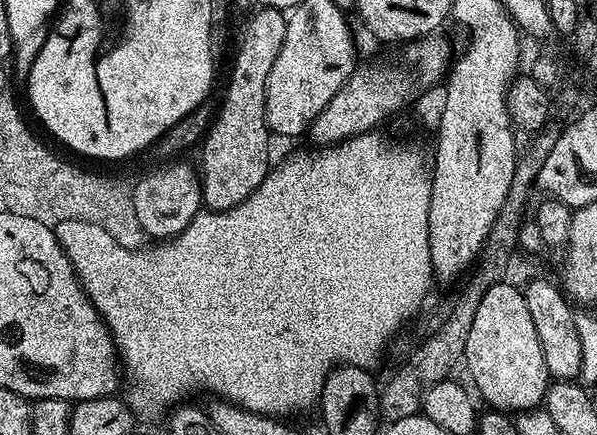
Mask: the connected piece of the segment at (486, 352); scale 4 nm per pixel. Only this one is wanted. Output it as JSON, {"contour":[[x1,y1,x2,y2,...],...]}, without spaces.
{"contour":[[504,280,489,288,477,307,469,338,465,343,465,367,475,381,474,389,479,389,478,397,488,402,487,406,502,412,522,412,543,406,543,397,547,394,549,379,545,368,545,356,541,356,541,340,537,340,537,331,533,328,533,320,529,316,529,308,525,304,525,296,517,285,510,286]]}

